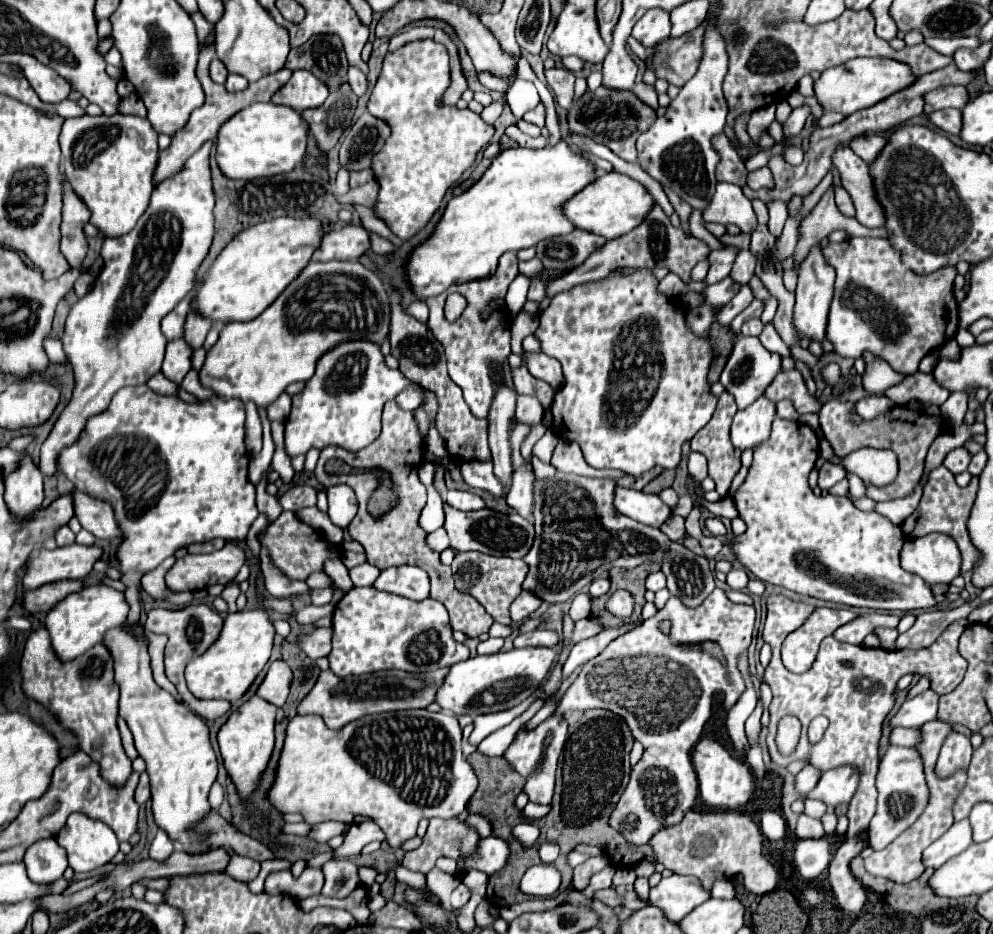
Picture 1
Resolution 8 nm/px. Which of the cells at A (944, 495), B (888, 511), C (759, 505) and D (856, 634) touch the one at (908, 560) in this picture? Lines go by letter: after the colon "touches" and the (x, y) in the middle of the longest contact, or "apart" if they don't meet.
A: touches (950, 537)
B: apart
C: touches (909, 571)
D: apart

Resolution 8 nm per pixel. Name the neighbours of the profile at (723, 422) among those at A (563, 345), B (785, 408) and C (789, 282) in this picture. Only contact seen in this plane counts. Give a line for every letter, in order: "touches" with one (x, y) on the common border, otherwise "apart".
A: touches (709, 421)
B: apart
C: apart

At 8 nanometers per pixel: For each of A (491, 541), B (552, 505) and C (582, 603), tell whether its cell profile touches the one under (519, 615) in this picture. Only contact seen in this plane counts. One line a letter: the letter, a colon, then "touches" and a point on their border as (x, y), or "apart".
A: apart
B: touches (532, 594)
C: apart

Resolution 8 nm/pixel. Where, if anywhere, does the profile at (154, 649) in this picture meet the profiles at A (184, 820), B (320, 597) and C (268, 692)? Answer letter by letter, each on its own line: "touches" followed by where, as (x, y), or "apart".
A: touches (152, 673)
B: apart
C: apart

